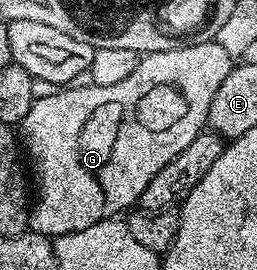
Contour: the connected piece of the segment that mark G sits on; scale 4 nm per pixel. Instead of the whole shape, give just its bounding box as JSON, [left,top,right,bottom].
[19,42,234,238]

